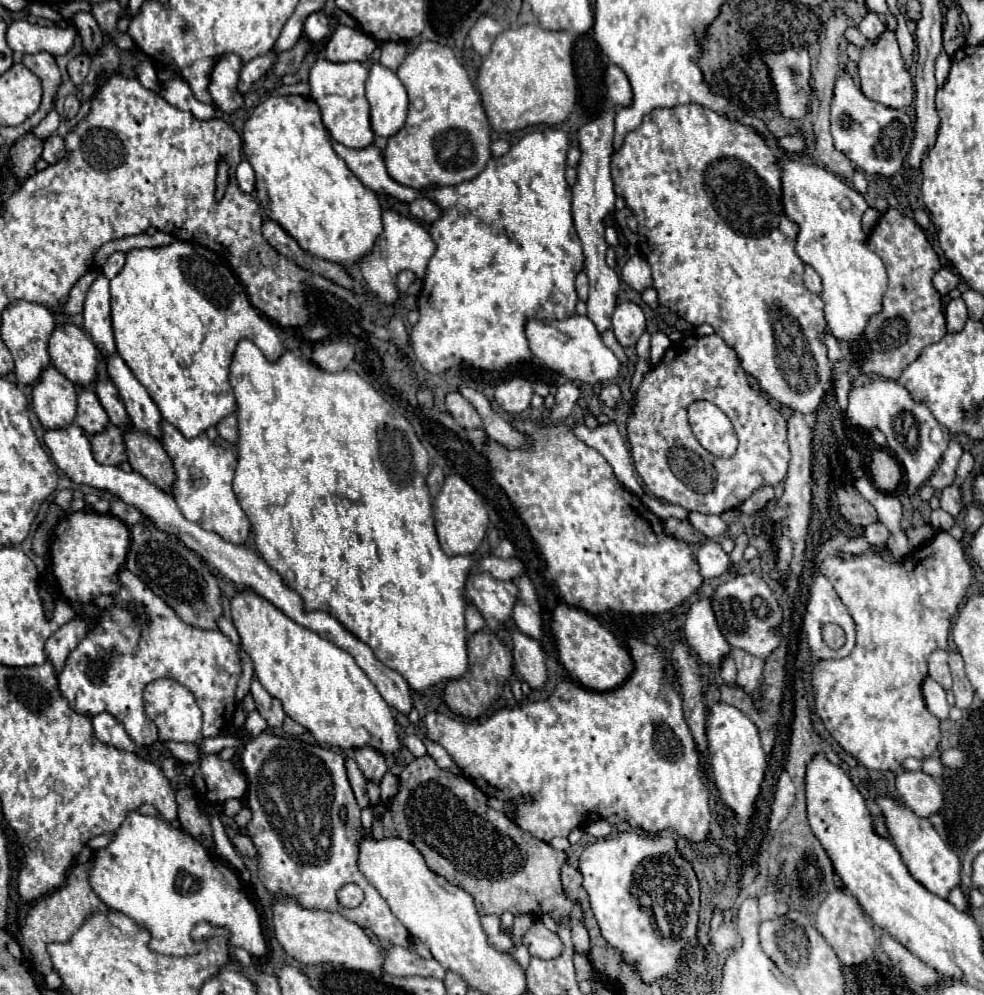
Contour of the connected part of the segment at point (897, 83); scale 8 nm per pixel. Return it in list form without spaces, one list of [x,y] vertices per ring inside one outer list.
[[[885,31],[875,43],[867,41],[867,45],[861,49],[859,59],[859,79],[861,79],[861,91],[867,99],[881,103],[891,109],[905,109],[913,101],[913,83],[911,73],[905,71],[901,51],[895,39],[895,33]]]

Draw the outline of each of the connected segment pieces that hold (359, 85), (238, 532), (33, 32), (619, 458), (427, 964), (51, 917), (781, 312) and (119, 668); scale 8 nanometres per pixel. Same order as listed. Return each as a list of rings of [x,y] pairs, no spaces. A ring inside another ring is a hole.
[[[327,59],[315,61],[309,85],[311,85],[311,99],[321,109],[321,119],[333,141],[349,147],[349,149],[363,149],[373,145],[375,133],[369,121],[369,103],[365,97],[365,81],[367,81],[367,67],[363,63],[331,63]]]
[[[163,421],[163,447],[177,471],[177,481],[173,483],[173,497],[181,513],[203,529],[221,535],[225,541],[243,545],[249,537],[251,523],[245,511],[239,507],[237,497],[231,489],[237,465],[235,455],[213,445],[213,441],[209,441],[205,433],[195,439],[187,439],[167,421]]]
[[[13,21],[7,29],[7,43],[17,55],[47,51],[51,55],[65,55],[77,37],[77,29],[69,23],[65,29],[61,25],[31,25],[29,21]]]
[[[571,423],[571,431],[575,433],[577,439],[583,439],[585,445],[597,449],[607,463],[611,465],[615,479],[633,495],[643,495],[643,489],[635,477],[635,469],[633,469],[633,459],[631,453],[625,445],[625,441],[621,439],[617,425],[609,423],[609,425],[597,425],[597,427],[585,427],[583,423]]]
[[[389,947],[383,963],[383,971],[395,977],[411,977],[411,975],[419,975],[419,977],[433,977],[433,979],[445,979],[445,969],[441,967],[439,961],[435,959],[423,959],[417,953],[405,949],[405,947]]]
[[[91,863],[75,865],[69,871],[69,877],[67,877],[63,887],[45,895],[35,905],[31,905],[31,909],[27,911],[25,925],[21,927],[21,939],[23,939],[23,945],[33,953],[33,959],[37,963],[35,969],[41,975],[49,975],[53,971],[53,963],[51,963],[51,957],[47,953],[49,943],[67,943],[73,937],[73,933],[93,913],[109,913],[109,907],[93,893],[93,889],[89,885],[89,871],[91,871]]]
[[[689,103],[689,105],[671,107],[671,109],[653,109],[651,113],[647,113],[647,117],[643,117],[641,127],[631,131],[625,137],[623,147],[613,155],[613,183],[615,183],[615,193],[625,199],[627,207],[639,219],[639,235],[641,235],[639,249],[651,265],[653,287],[659,293],[659,305],[675,311],[681,319],[685,319],[693,327],[699,327],[703,323],[711,325],[715,333],[737,353],[743,371],[751,375],[769,397],[773,397],[781,407],[807,415],[807,413],[815,413],[821,407],[827,391],[831,389],[833,371],[827,359],[827,347],[823,345],[825,327],[827,327],[823,317],[823,299],[811,293],[803,283],[805,263],[795,253],[795,239],[797,239],[799,227],[795,221],[787,219],[783,211],[783,201],[781,201],[783,171],[779,167],[779,159],[781,159],[779,151],[769,147],[767,141],[753,127],[741,125],[711,109]]]
[[[121,569],[119,571],[119,591],[113,593],[113,603],[105,613],[99,617],[99,621],[93,625],[93,629],[87,633],[87,637],[69,653],[65,667],[59,673],[59,689],[69,699],[69,705],[87,717],[95,717],[97,713],[111,713],[117,721],[125,725],[125,731],[129,737],[139,745],[153,745],[159,743],[157,729],[153,721],[145,715],[143,709],[143,689],[147,683],[155,679],[175,679],[181,685],[185,685],[195,697],[202,711],[202,735],[215,737],[219,735],[221,727],[225,725],[225,717],[233,717],[235,713],[235,687],[241,677],[241,657],[239,657],[239,645],[235,645],[227,635],[223,635],[219,629],[207,631],[193,625],[183,623],[177,613],[161,599],[157,597],[139,577],[135,577],[131,571]]]

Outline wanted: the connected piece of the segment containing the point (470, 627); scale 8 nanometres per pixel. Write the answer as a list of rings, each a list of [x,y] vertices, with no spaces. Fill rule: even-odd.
[[[469,605],[469,607],[465,609],[465,621],[467,621],[467,631],[469,631],[471,635],[477,633],[477,631],[481,631],[481,629],[485,629],[485,621],[483,621],[481,613],[479,613],[473,605]]]

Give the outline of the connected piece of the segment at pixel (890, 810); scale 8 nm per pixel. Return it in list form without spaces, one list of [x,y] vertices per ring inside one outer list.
[[[883,797],[877,801],[877,805],[881,807],[881,813],[883,813],[887,829],[889,829],[889,837],[895,843],[909,873],[925,889],[929,889],[931,893],[935,893],[941,899],[947,899],[951,889],[961,885],[961,875],[959,875],[961,873],[961,861],[959,861],[957,853],[951,851],[949,845],[939,837],[939,833],[933,829],[929,819],[915,817],[915,813],[911,813],[911,809],[907,809],[903,803],[897,803],[891,797]]]

